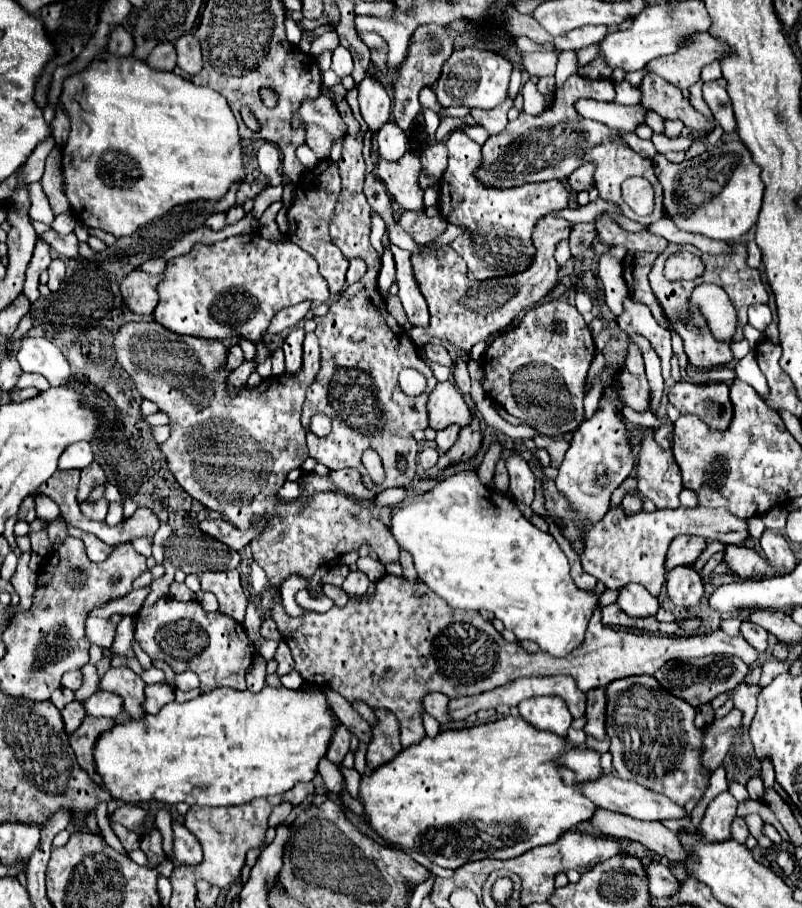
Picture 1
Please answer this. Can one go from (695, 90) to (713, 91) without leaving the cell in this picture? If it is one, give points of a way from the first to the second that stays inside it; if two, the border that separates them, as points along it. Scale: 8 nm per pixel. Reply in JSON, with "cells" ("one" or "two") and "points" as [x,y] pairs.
{"cells":"two","points":[[703,83],[703,99],[705,99],[707,107],[711,109],[713,115],[715,116],[714,122]]}

